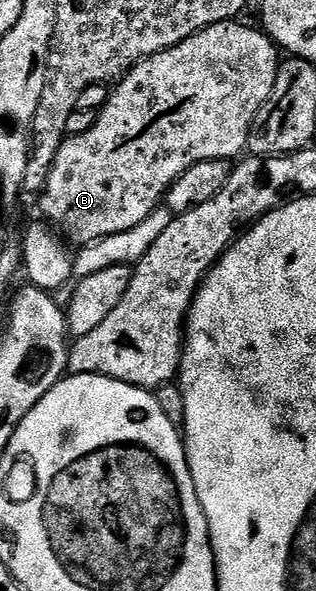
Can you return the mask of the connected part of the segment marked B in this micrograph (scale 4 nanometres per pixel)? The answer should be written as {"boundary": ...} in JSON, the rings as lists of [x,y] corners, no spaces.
{"boundary":[[[242,21],[217,23],[198,31],[184,41],[180,41],[180,45],[170,47],[167,51],[161,51],[152,57],[140,60],[135,63],[134,68],[117,80],[116,86],[110,92],[108,101],[102,106],[102,110],[98,112],[92,129],[88,129],[88,133],[71,135],[63,139],[60,149],[56,153],[56,161],[52,161],[52,173],[48,173],[46,190],[40,196],[40,204],[42,203],[43,213],[47,215],[45,218],[71,244],[85,245],[95,243],[104,237],[112,237],[112,233],[124,233],[124,229],[133,229],[136,225],[140,225],[140,221],[144,221],[144,217],[148,217],[148,213],[152,213],[159,207],[163,202],[167,189],[185,171],[192,169],[192,165],[200,165],[200,161],[212,161],[213,159],[234,161],[247,150],[250,131],[254,128],[256,117],[263,105],[268,101],[268,97],[272,93],[272,85],[276,85],[276,73],[280,62],[280,51],[274,40],[265,31],[257,26],[254,27],[245,27]]]}

